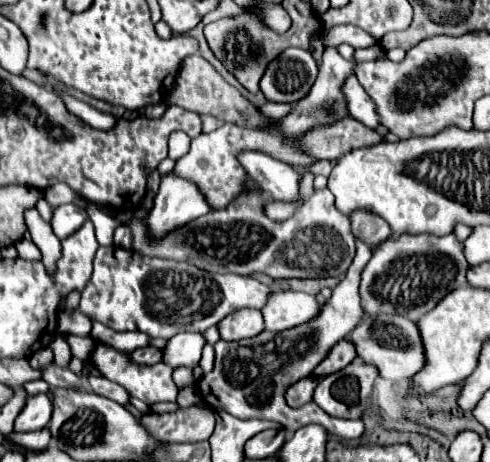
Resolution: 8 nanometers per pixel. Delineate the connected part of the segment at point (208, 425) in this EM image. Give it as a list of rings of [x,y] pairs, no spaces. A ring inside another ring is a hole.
[[[189,406],[173,414],[145,414],[141,426],[157,440],[163,442],[201,442],[213,434],[213,410]]]

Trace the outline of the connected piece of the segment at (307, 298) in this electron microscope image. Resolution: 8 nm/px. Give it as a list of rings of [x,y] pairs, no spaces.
[[[285,290],[271,294],[267,306],[261,312],[265,318],[265,328],[271,332],[281,332],[317,318],[321,304],[311,294]]]

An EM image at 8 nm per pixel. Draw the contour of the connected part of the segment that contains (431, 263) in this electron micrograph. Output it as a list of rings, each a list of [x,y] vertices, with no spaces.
[[[403,234],[397,240],[389,238],[377,246],[373,258],[361,272],[359,296],[363,312],[367,316],[395,314],[417,322],[425,312],[431,312],[445,294],[467,284],[467,268],[469,264],[463,256],[461,242],[453,234]]]

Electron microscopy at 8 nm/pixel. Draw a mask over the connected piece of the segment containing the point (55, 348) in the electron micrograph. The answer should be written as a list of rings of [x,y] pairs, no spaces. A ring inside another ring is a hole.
[[[57,336],[53,342],[49,345],[49,348],[54,354],[54,362],[61,367],[68,367],[68,364],[72,358],[69,345],[61,336]]]

